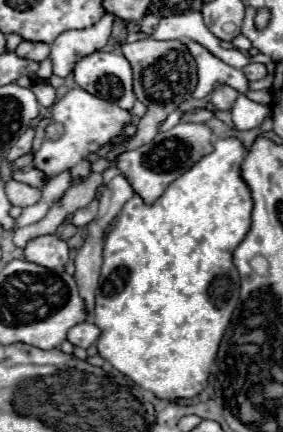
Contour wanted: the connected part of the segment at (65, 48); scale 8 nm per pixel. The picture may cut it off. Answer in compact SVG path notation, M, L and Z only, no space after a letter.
M103 16L91 28L67 30L59 34L51 44L51 56L49 56L53 62L53 74L65 78L83 56L101 50L109 40L111 28L113 20L109 20L109 16Z

